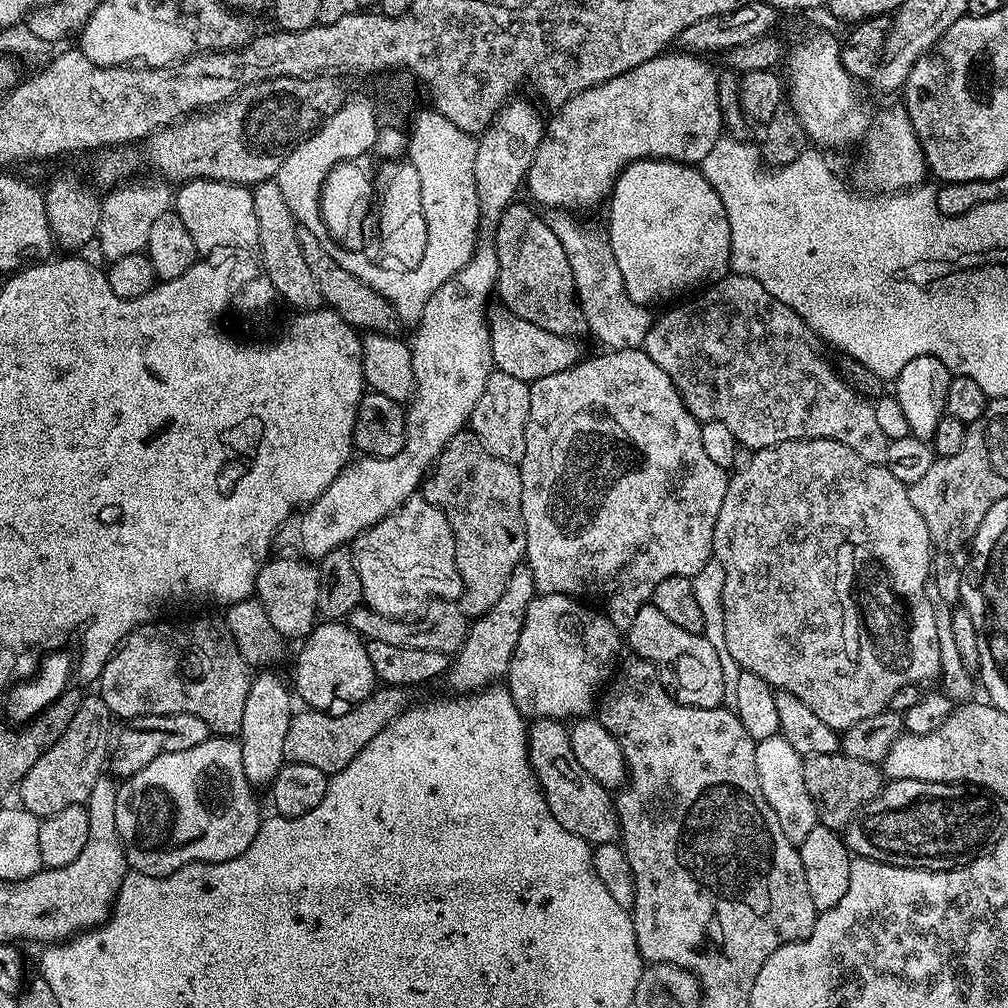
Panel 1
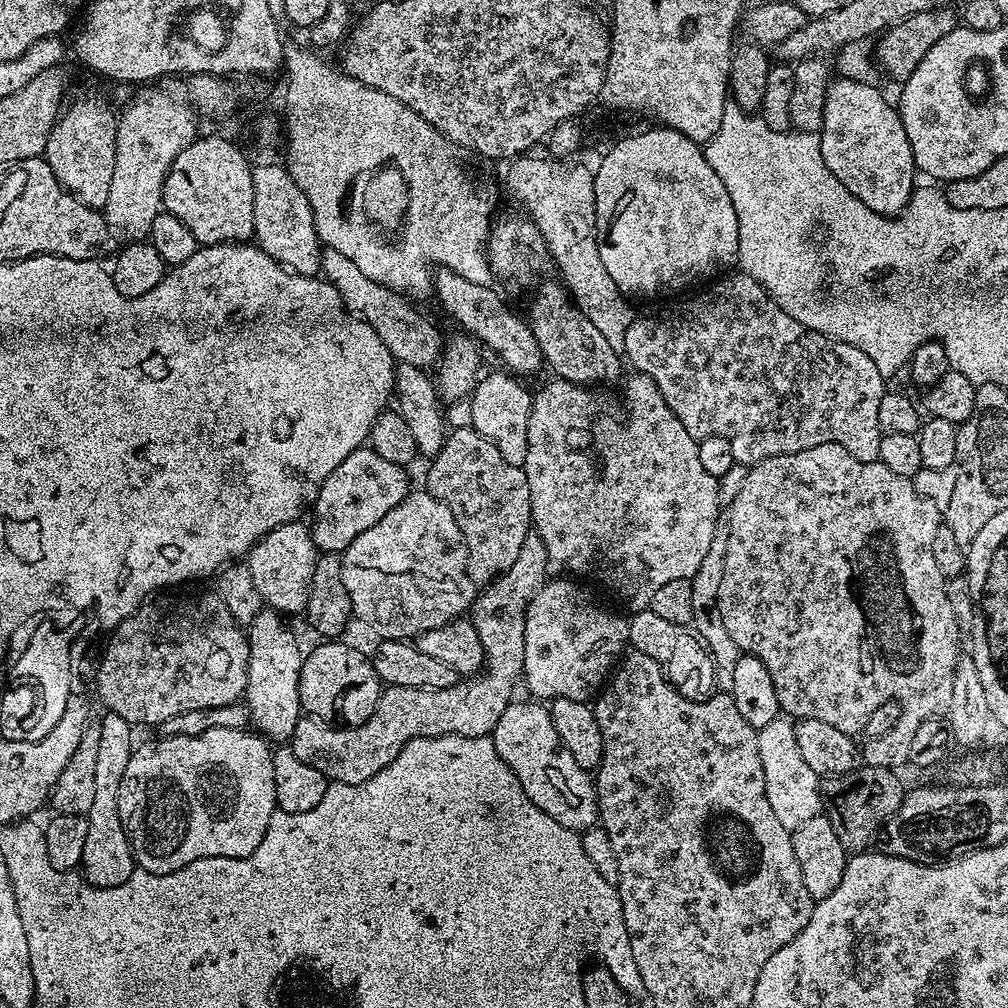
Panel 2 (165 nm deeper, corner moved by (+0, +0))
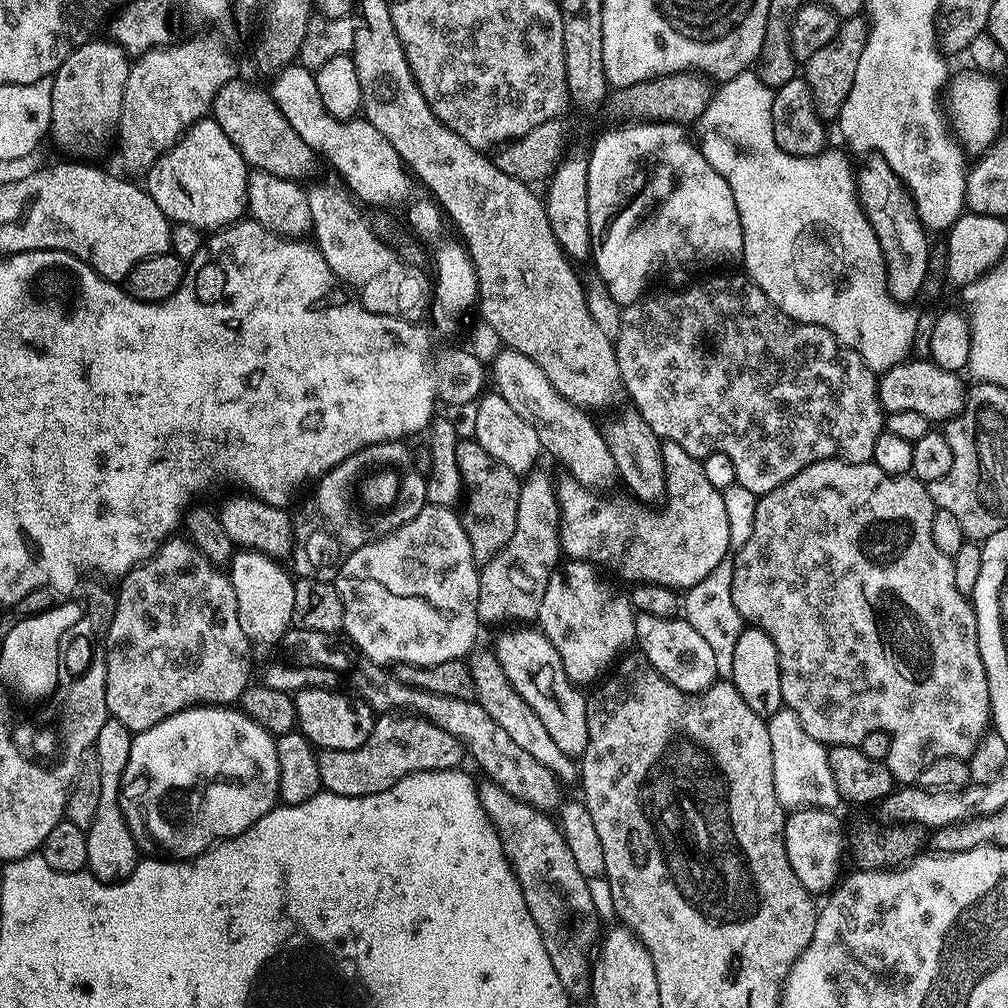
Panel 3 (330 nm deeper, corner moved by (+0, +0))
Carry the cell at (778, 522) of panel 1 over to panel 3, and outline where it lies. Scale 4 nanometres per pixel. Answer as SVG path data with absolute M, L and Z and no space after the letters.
M839 458L807 464L797 476L790 478L785 484L779 484L756 501L750 538L746 538L746 542L739 545L737 552L740 553L732 560L734 606L745 625L761 628L774 642L778 650L784 703L787 708L794 710L794 714L798 714L802 730L806 730L806 734L810 734L810 738L814 738L819 744L859 746L866 734L882 730L900 732L904 740L916 740L912 748L920 748L920 744L924 744L924 736L932 736L932 740L936 740L936 752L943 756L967 758L972 755L976 743L989 727L988 679L982 654L978 650L976 612L972 609L969 597L963 596L958 586L954 586L952 557L942 554L942 550L934 546L932 523L936 509L928 493L927 484L915 476L891 476L877 464L852 464Z

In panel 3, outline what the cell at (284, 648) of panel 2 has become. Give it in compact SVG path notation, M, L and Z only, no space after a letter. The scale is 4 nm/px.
M240 550L233 555L230 579L238 602L238 626L242 626L242 634L246 634L249 645L276 644L287 637L294 614L296 585L284 566L261 552Z

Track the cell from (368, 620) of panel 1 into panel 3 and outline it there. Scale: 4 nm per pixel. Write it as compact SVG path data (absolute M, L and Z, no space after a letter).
M473 651L466 660L470 678L474 680L475 701L490 714L490 718L502 726L503 730L506 730L510 738L514 738L514 742L518 742L518 746L522 746L522 750L526 750L530 754L530 758L542 762L544 766L556 773L561 781L575 781L578 776L577 761L573 757L562 754L562 750L558 750L554 738L550 738L546 726L542 726L542 721L538 719L538 714L534 714L534 710L530 710L526 698L522 698L522 694L518 694L518 690L514 690L510 678L506 676L506 670L502 670L502 666L498 662L495 651L480 651Z

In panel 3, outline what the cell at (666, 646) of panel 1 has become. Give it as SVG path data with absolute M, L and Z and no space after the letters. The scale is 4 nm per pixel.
M639 614L636 617L636 638L638 651L648 659L648 664L666 682L678 686L683 692L705 692L711 684L717 683L714 650L702 639L684 619L654 618L654 614Z

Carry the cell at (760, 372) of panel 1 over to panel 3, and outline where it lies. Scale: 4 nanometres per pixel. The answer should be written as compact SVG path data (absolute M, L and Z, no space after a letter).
M716 274L713 280L704 280L701 284L692 284L685 292L664 292L661 296L645 295L643 298L636 300L632 304L625 304L621 314L621 329L614 339L616 345L616 361L618 362L618 370L620 371L620 382L623 391L628 391L631 407L642 414L642 418L650 426L650 430L654 430L654 434L660 437L661 441L670 444L680 444L682 450L686 450L686 454L703 458L712 452L724 452L730 458L730 462L734 462L734 470L736 471L736 483L746 486L746 490L750 490L757 498L764 496L770 490L777 488L779 484L785 484L790 478L794 478L801 472L807 464L813 464L819 460L831 460L839 458L848 460L852 464L867 464L871 461L874 454L874 442L878 442L878 434L885 431L884 417L886 415L883 408L880 406L880 389L878 387L877 373L871 372L866 366L866 362L857 352L845 348L843 344L839 344L834 338L834 334L830 334L830 330L826 330L822 326L814 326L813 324L803 324L794 318L787 316L784 311L778 306L774 306L774 302L770 302L770 298L766 298L766 294L762 294L762 290L757 284L751 283L747 275L739 274L740 276L720 276L724 274Z

